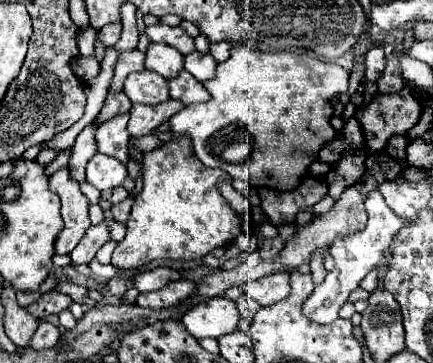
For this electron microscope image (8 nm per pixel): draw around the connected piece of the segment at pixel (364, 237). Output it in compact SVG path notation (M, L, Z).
M373 189L367 199L365 199L365 209L367 209L367 215L369 215L369 221L367 221L367 227L361 231L361 233L355 233L355 235L347 235L339 241L335 241L331 245L331 255L335 259L335 269L325 277L325 281L321 285L317 285L313 289L313 293L307 297L307 301L303 303L303 313L315 321L315 323L333 323L337 317L339 317L339 309L341 305L347 301L349 293L353 289L357 289L359 281L373 269L377 267L381 261L383 261L383 253L385 249L389 249L393 237L397 235L397 231L403 227L403 219L399 215L395 215L387 203L383 201L383 195Z

